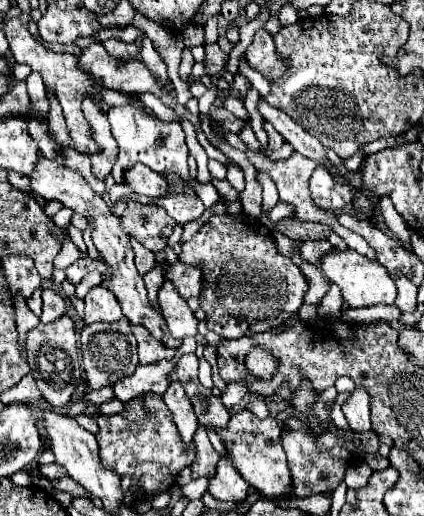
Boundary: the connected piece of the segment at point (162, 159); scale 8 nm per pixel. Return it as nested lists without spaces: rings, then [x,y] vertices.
[[[129,95],[127,105],[111,107],[107,111],[107,115],[109,115],[109,123],[111,123],[111,133],[113,133],[115,141],[119,143],[119,157],[117,157],[117,161],[113,165],[113,171],[111,171],[111,175],[115,177],[117,183],[123,183],[125,169],[133,167],[135,163],[143,163],[143,165],[151,167],[157,173],[177,173],[179,177],[187,179],[187,183],[195,189],[197,197],[203,201],[205,207],[211,207],[217,201],[223,201],[217,195],[217,189],[211,183],[201,185],[197,181],[191,181],[189,171],[187,171],[189,151],[187,151],[187,145],[185,145],[185,133],[183,133],[179,123],[165,123],[157,115],[149,113],[145,109],[145,105],[141,103],[139,95]]]

